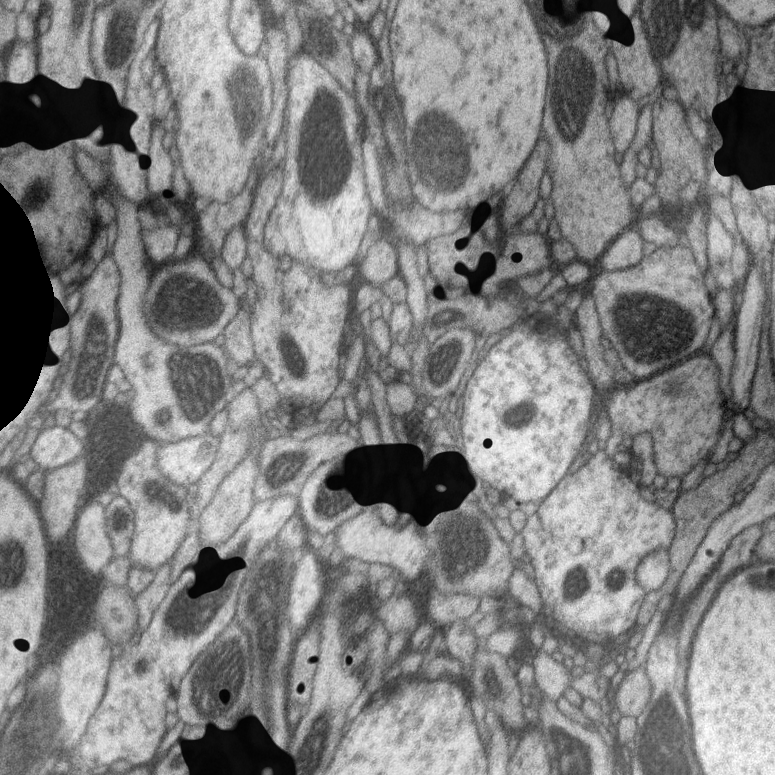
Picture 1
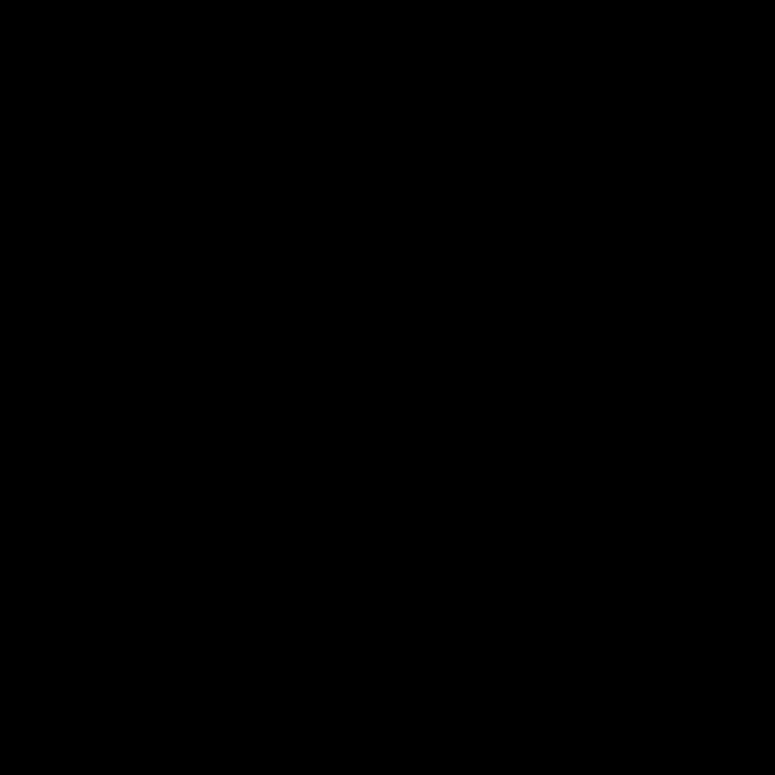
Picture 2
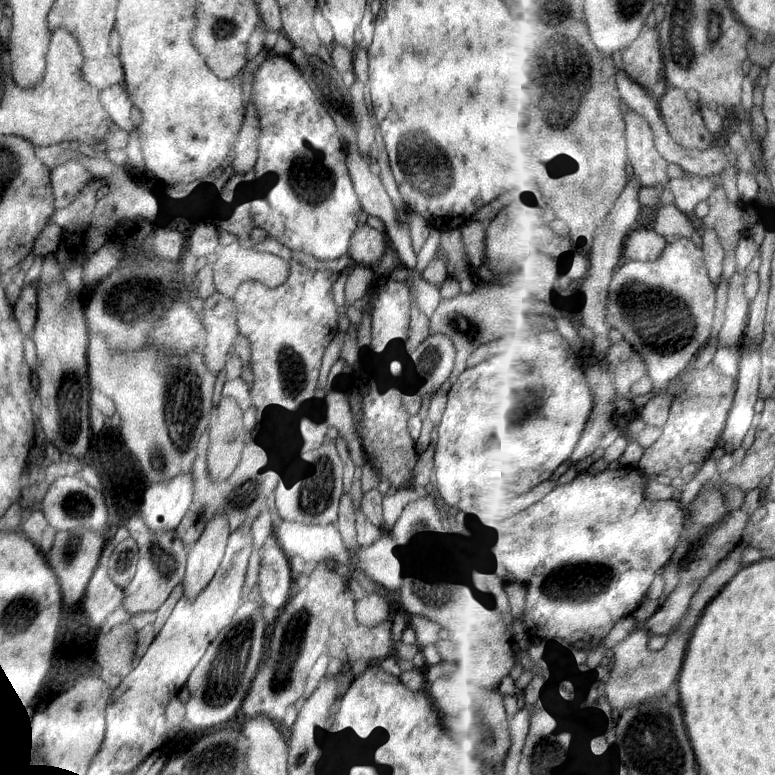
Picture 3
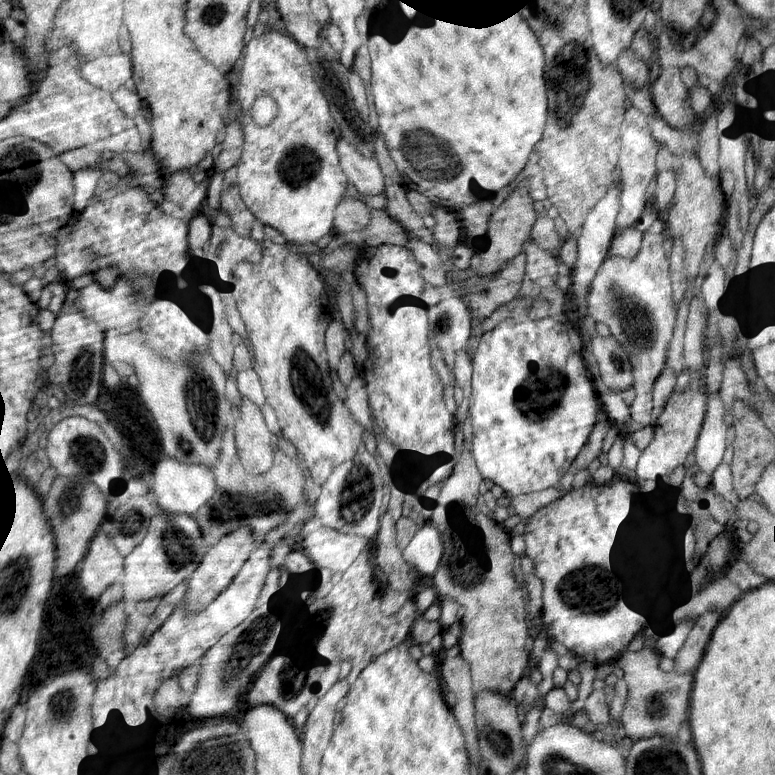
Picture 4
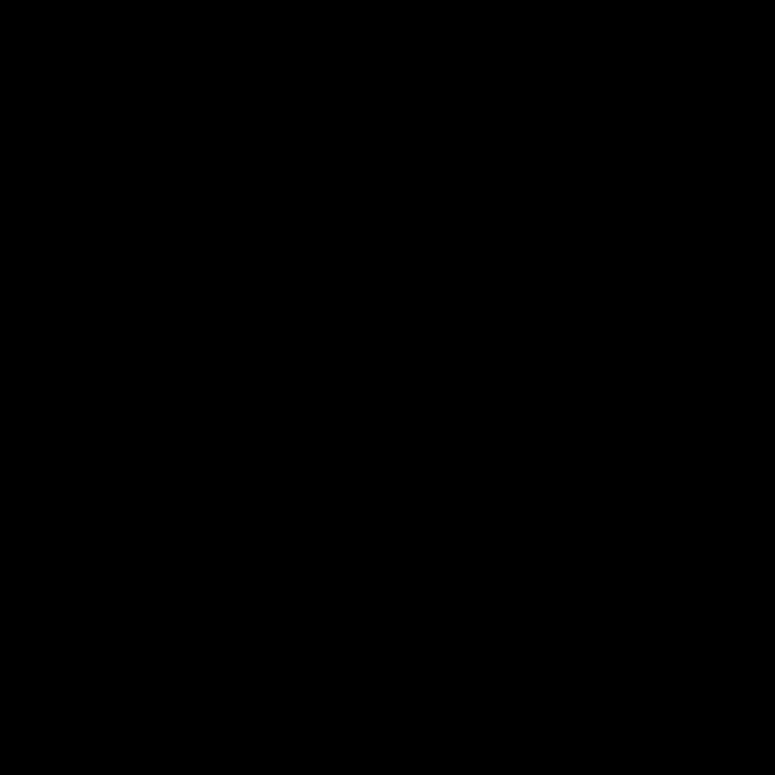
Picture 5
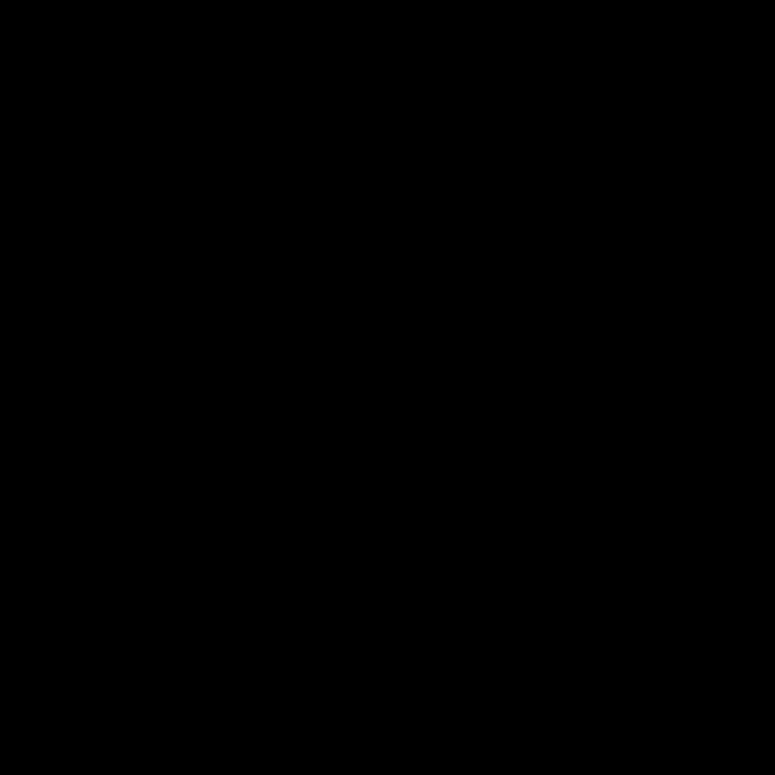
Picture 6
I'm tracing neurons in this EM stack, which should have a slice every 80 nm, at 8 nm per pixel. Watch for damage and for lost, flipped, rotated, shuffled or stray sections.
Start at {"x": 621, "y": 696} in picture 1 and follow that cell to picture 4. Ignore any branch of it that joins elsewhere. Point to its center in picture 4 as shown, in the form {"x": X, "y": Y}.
{"x": 658, "y": 700}

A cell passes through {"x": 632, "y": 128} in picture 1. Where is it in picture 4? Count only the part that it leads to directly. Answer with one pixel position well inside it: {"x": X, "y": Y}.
{"x": 637, "y": 158}

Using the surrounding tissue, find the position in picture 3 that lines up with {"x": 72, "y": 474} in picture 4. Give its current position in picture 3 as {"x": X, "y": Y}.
{"x": 65, "y": 532}

